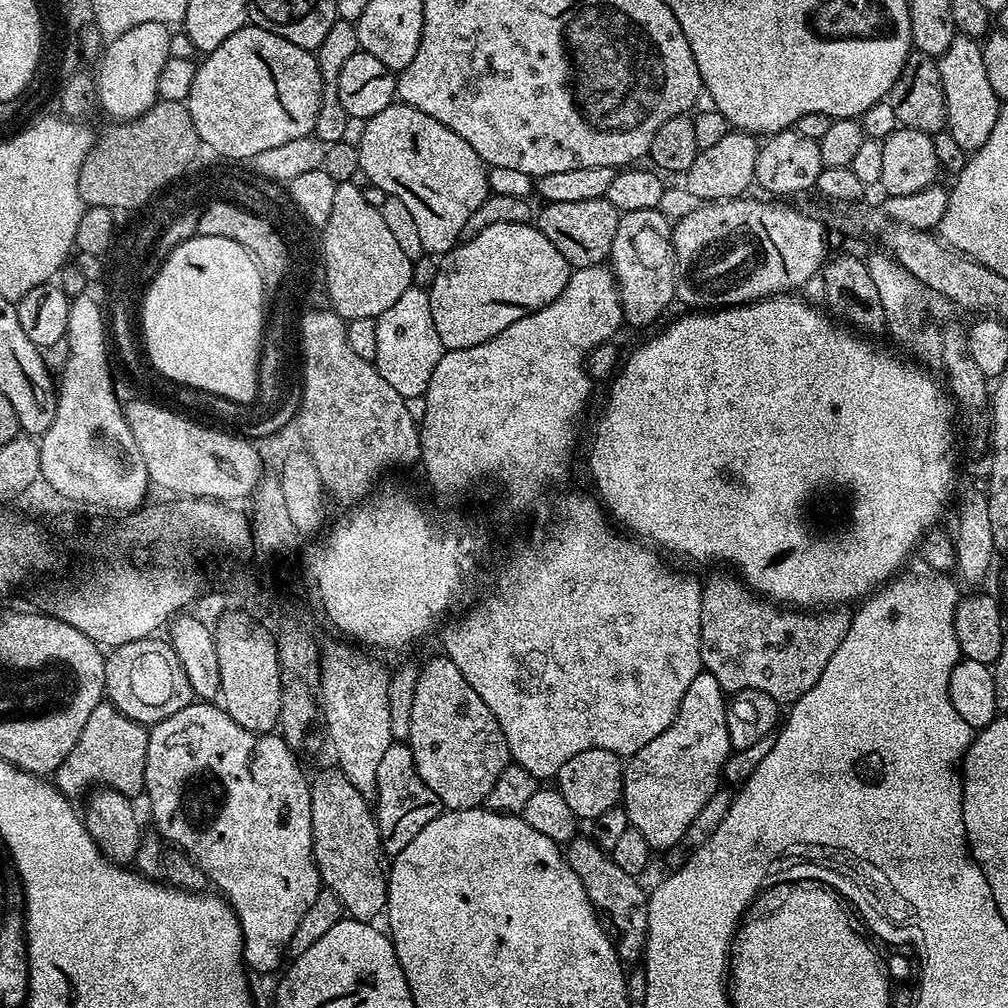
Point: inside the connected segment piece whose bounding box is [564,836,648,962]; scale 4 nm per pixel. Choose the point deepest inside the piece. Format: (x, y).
(613, 892)

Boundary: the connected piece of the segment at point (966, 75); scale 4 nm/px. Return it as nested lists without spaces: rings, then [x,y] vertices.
[[[958,34],[950,46],[938,58],[942,90],[946,94],[946,131],[967,154],[978,151],[982,142],[990,136],[994,122],[998,120],[1001,101],[986,78],[986,65],[982,62],[982,47],[973,37]]]

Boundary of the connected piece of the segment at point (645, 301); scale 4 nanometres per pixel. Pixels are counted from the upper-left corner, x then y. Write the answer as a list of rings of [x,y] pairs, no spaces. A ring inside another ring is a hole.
[[[655,208],[623,213],[608,259],[620,292],[625,321],[636,328],[654,323],[667,310],[672,295],[678,292],[672,224],[662,213]]]

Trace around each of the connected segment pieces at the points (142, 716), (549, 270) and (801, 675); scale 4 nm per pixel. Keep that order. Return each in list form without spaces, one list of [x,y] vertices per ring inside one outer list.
[[[158,639],[126,642],[113,647],[104,661],[107,699],[119,712],[125,712],[129,718],[145,726],[162,723],[194,700],[190,678],[186,678],[178,654],[167,639]]]
[[[485,224],[473,240],[457,243],[439,261],[432,287],[427,289],[434,330],[438,330],[445,350],[478,346],[502,334],[527,312],[554,302],[570,275],[566,258],[539,228],[532,224]]]
[[[716,576],[709,584],[703,585],[700,593],[700,617],[702,618],[702,634],[700,635],[700,662],[703,671],[714,674],[718,680],[718,686],[724,688],[725,693],[735,694],[742,690],[762,690],[762,694],[770,694],[778,702],[795,702],[818,678],[822,678],[822,670],[826,670],[826,662],[830,662],[830,657],[834,655],[834,650],[838,650],[838,642],[846,638],[846,630],[850,630],[852,625],[852,612],[845,610],[843,607],[836,606],[831,610],[789,610],[784,606],[777,606],[767,599],[761,598],[757,593],[749,590],[739,579],[732,576]]]

